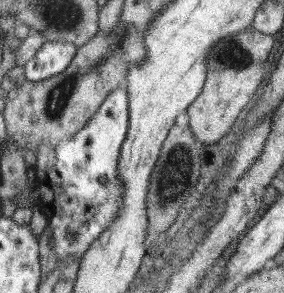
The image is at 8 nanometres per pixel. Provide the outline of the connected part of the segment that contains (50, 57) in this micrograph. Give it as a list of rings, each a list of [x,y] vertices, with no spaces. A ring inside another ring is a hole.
[[[48,42],[25,67],[25,78],[38,83],[63,74],[71,67],[80,48],[67,42]]]

